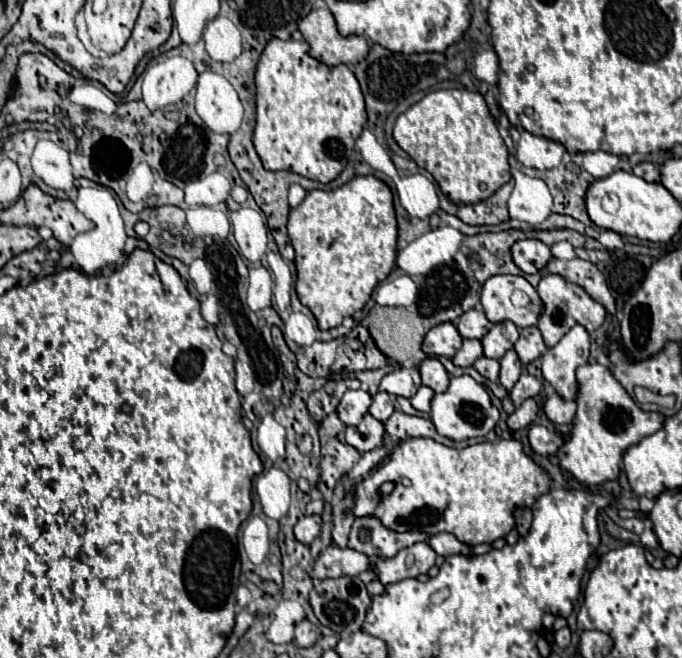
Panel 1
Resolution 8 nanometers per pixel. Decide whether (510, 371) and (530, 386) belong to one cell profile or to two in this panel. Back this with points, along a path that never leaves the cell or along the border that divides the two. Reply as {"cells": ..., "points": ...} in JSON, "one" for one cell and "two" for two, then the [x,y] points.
{"cells":"two","points":[[509,391],[512,391],[512,388],[516,385],[516,382],[518,382],[524,370]]}

